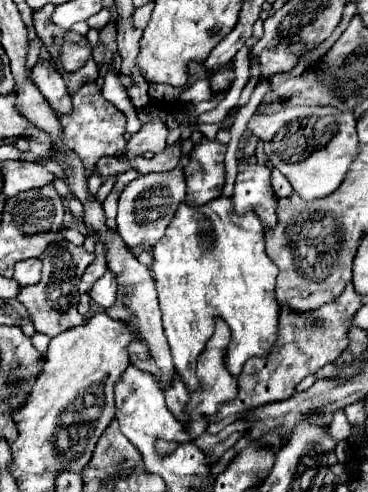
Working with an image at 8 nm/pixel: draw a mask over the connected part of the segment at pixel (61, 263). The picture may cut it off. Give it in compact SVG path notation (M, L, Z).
M59 240L57 244L51 244L45 250L45 256L41 260L43 262L41 280L33 286L21 288L17 294L17 300L21 304L25 304L25 308L33 316L33 326L37 332L47 334L47 336L57 336L59 332L85 322L85 318L77 312L77 308L73 304L77 304L77 300L79 300L77 284L83 276L83 270L89 266L91 260L93 258L89 254L87 256L71 256L69 246L63 240Z

